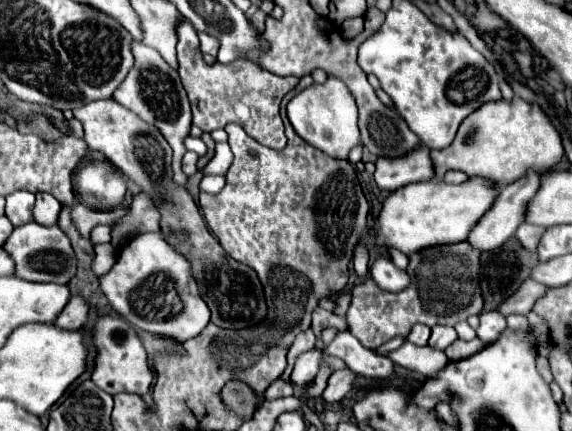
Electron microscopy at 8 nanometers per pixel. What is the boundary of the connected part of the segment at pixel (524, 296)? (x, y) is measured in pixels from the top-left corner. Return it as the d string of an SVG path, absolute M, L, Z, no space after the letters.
M526 279L522 283L522 287L510 297L506 299L506 303L502 303L498 307L498 311L506 317L510 313L520 313L520 315L526 315L528 311L532 311L534 303L548 291L548 287L544 283L538 283L534 279Z

